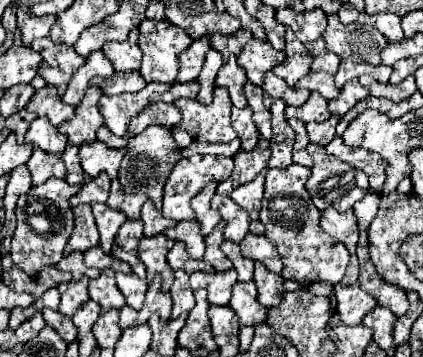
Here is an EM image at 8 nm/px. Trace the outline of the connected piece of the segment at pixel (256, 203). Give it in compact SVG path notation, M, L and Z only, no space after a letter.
M266 170L260 172L260 176L256 176L250 184L244 184L230 194L230 198L250 214L250 232L252 234L264 234L264 224L258 218L260 202L264 196L264 178L266 178Z

